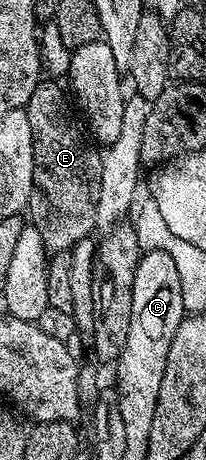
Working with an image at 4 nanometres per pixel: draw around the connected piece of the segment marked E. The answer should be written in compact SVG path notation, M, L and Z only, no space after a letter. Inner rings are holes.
M46 79L34 85L32 97L24 107L28 121L32 124L33 137L33 190L30 193L27 212L30 213L32 228L40 234L47 254L53 255L62 250L73 250L75 243L91 236L96 226L96 207L100 193L101 150L92 140L89 130L79 117L71 96L65 86L60 86L54 79Z

